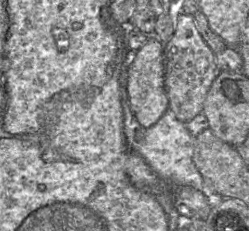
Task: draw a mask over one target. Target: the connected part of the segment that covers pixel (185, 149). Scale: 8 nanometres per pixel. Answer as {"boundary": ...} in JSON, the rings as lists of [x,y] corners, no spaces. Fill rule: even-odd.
{"boundary":[[[128,68],[123,72],[120,96],[123,109],[123,132],[130,150],[140,154],[167,186],[171,188],[190,186],[196,190],[202,190],[206,184],[192,160],[194,136],[168,109],[153,125],[149,127],[140,125],[129,105],[127,78]]]}

